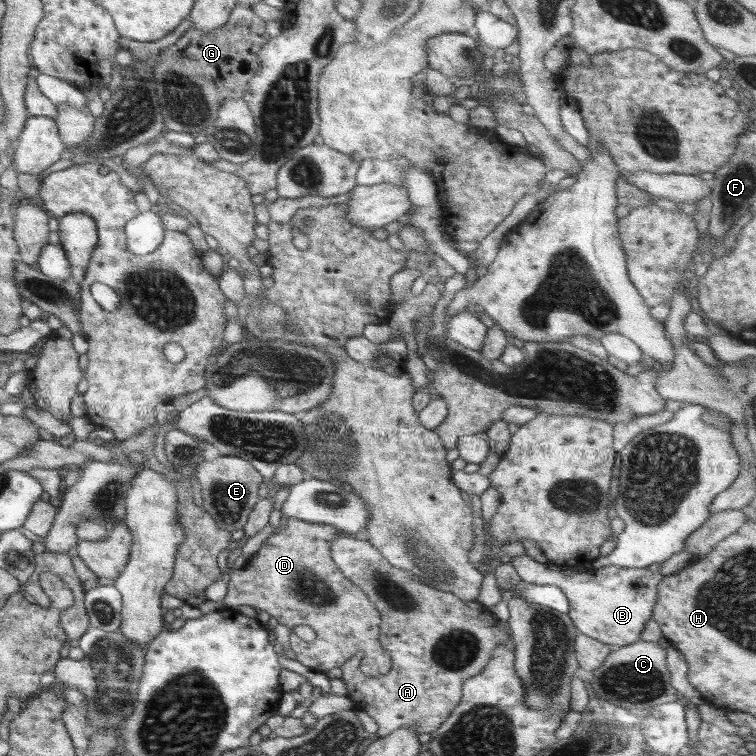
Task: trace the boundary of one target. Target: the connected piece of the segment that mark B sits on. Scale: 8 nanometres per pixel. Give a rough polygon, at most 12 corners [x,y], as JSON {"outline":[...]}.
{"outline":[[514,556],[520,581],[567,596],[580,634],[640,640],[663,575],[603,566],[566,576]]}

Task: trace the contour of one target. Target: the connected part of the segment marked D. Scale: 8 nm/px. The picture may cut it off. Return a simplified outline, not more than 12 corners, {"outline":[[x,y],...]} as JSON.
{"outline":[[288,518],[243,569],[224,608],[293,632],[314,672],[392,666],[381,615],[332,560],[331,524]]}

